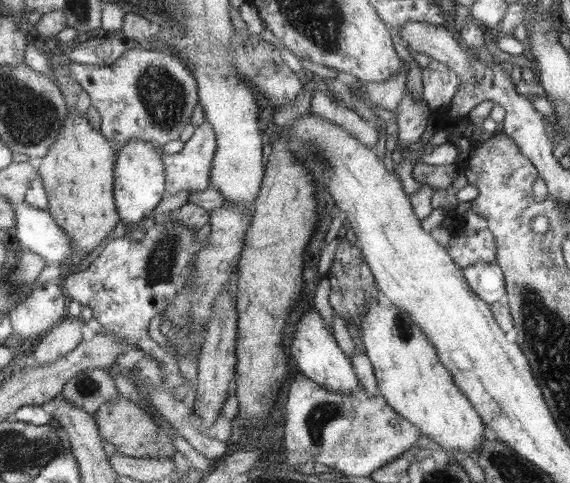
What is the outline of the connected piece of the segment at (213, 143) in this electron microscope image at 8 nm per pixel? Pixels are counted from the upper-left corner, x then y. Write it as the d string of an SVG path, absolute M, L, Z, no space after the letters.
M204 121L196 128L195 134L188 139L177 154L162 157L166 167L166 190L168 195L174 196L180 192L201 191L207 189L209 184L209 172L212 170L213 156L217 150L217 133L213 125Z

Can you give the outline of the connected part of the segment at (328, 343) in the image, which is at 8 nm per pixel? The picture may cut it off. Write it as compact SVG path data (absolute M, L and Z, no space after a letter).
M308 307L306 313L296 322L294 340L288 350L296 362L299 372L310 377L310 380L317 381L322 388L339 394L351 394L359 388L360 378L353 367L353 362L336 345L335 337L330 330L326 329L324 319L320 317L320 313L315 307Z

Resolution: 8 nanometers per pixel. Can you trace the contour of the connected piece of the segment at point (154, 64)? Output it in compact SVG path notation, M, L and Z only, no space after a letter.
M128 46L121 57L108 65L81 65L75 62L68 63L69 75L88 93L91 105L98 110L101 118L101 133L114 143L123 145L129 140L143 140L163 146L170 140L181 138L183 128L190 122L192 110L199 101L196 79L184 63L174 55L164 52L150 52L138 50L138 47Z

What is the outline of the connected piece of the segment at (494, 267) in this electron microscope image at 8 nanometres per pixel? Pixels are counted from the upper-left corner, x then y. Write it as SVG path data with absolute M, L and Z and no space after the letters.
M478 262L464 270L465 280L470 289L490 306L508 294L505 287L505 274L495 262Z

